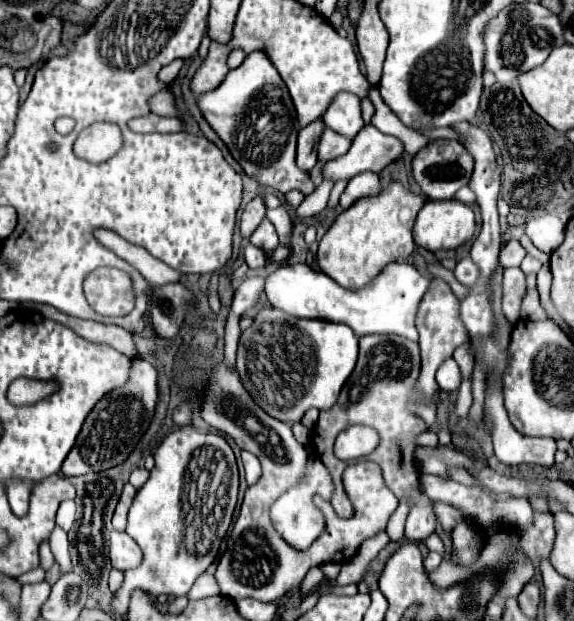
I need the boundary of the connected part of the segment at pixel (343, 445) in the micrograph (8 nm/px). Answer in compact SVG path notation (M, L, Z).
M353 425L341 431L341 435L335 441L335 455L341 461L351 461L351 459L361 459L363 455L369 455L377 447L379 435L371 431L369 427Z

